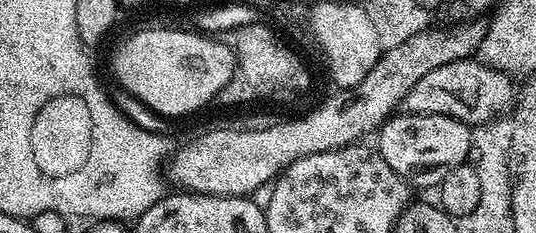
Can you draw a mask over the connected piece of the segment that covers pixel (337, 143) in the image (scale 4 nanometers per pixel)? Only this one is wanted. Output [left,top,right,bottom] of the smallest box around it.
[174,22,486,196]

